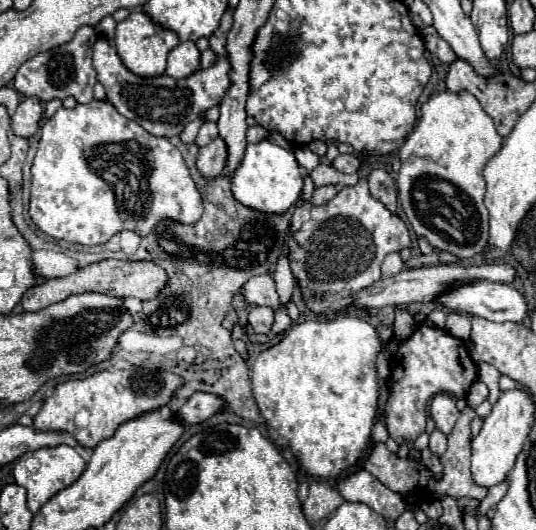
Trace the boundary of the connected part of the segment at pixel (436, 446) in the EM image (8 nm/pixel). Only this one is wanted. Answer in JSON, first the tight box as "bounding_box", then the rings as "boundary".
{"bounding_box":[428,429,446,457],"boundary":[[[436,429],[436,431],[430,435],[430,445],[428,445],[428,449],[432,451],[432,455],[440,457],[440,455],[446,451],[446,435]]]}

